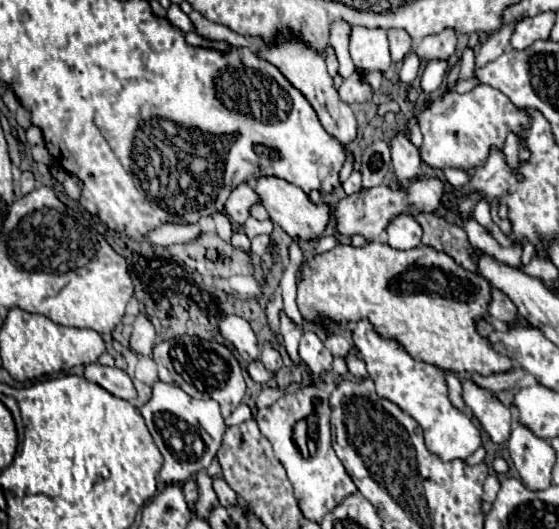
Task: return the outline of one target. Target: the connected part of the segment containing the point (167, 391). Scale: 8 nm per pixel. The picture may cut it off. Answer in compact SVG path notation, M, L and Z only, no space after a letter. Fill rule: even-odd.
M155 382L153 396L141 408L141 414L155 440L155 446L165 458L159 472L159 478L165 484L183 484L199 470L207 470L209 464L215 460L223 434L227 430L225 420L219 412L219 404L215 400L191 398L181 388L165 382Z

